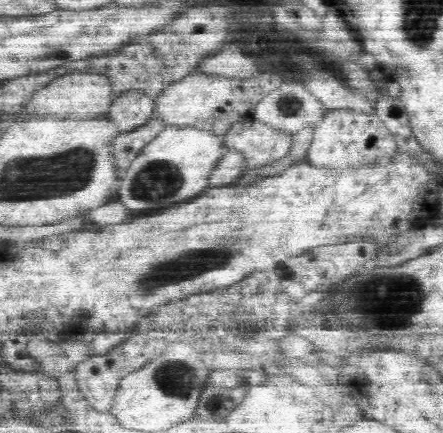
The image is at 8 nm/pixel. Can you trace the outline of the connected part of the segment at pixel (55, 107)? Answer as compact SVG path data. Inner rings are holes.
M72 71L64 74L60 79L46 85L42 91L34 95L34 99L28 103L34 111L50 113L50 115L100 115L109 111L110 105L116 99L111 90L107 76L92 71Z

